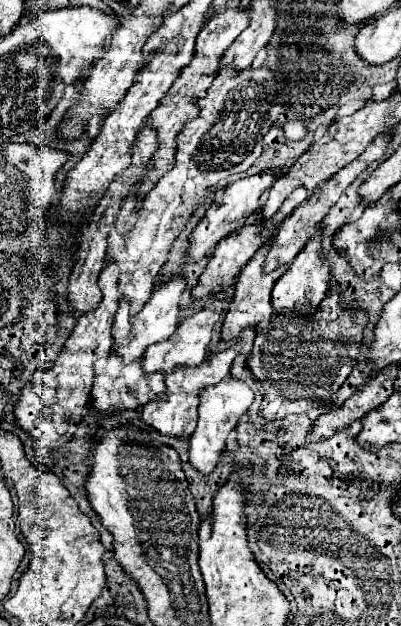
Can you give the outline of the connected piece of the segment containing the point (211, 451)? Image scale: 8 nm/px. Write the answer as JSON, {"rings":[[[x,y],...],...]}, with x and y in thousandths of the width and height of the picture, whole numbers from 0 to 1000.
{"rings":[[[564,602],[554,605],[554,612],[504,621],[494,647],[494,682],[484,695],[474,695],[479,746],[489,746],[499,756],[524,756],[539,746],[549,724],[564,717],[569,692],[589,682],[599,663],[628,647],[628,641],[633,641],[633,625],[613,615],[613,609],[589,602]]]}

